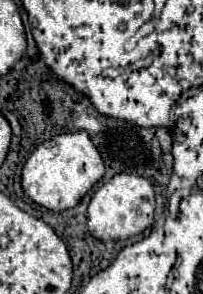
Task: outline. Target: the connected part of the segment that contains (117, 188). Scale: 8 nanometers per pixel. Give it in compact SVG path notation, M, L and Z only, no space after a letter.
M119 173L95 191L87 209L87 229L95 239L101 241L129 239L153 225L153 211L155 211L155 193L151 183L139 175Z

